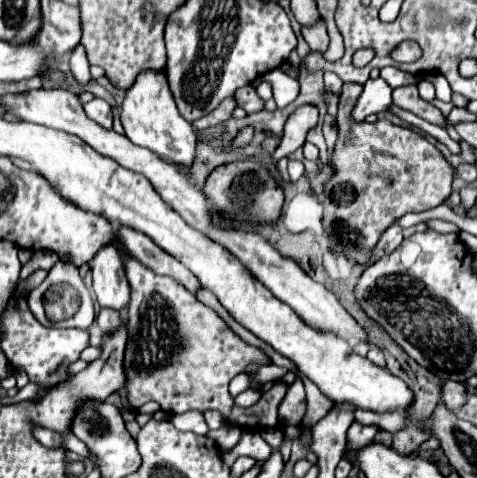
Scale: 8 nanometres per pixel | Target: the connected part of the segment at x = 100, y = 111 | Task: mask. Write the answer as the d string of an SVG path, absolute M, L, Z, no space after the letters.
M93 98L93 100L87 102L83 108L85 108L85 114L87 114L91 120L97 120L97 124L101 124L103 128L111 128L111 126L113 126L111 106L109 106L103 98Z

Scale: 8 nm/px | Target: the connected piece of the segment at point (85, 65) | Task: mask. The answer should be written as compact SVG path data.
M79 44L73 50L73 56L71 56L71 74L75 76L75 80L79 84L89 82L89 78L91 78L91 74L89 74L89 60L87 60L87 52L85 52L83 44Z

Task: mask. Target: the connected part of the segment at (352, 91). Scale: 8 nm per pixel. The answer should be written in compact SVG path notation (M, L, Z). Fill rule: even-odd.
M345 83L341 90L337 112L339 140L333 154L337 172L325 186L331 198L323 202L323 228L333 236L333 246L355 262L367 260L381 232L399 216L429 210L445 202L452 192L455 176L455 168L447 158L421 134L395 126L386 119L378 119L372 126L351 120L353 104L361 92L363 86L357 83Z

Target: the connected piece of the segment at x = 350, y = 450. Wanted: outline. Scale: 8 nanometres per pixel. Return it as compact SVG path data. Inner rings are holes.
M353 422L351 428L349 428L349 432L347 432L345 458L349 458L349 462L355 462L359 450L363 450L365 446L369 446L373 442L375 434L377 434L377 426L361 426L361 424Z

